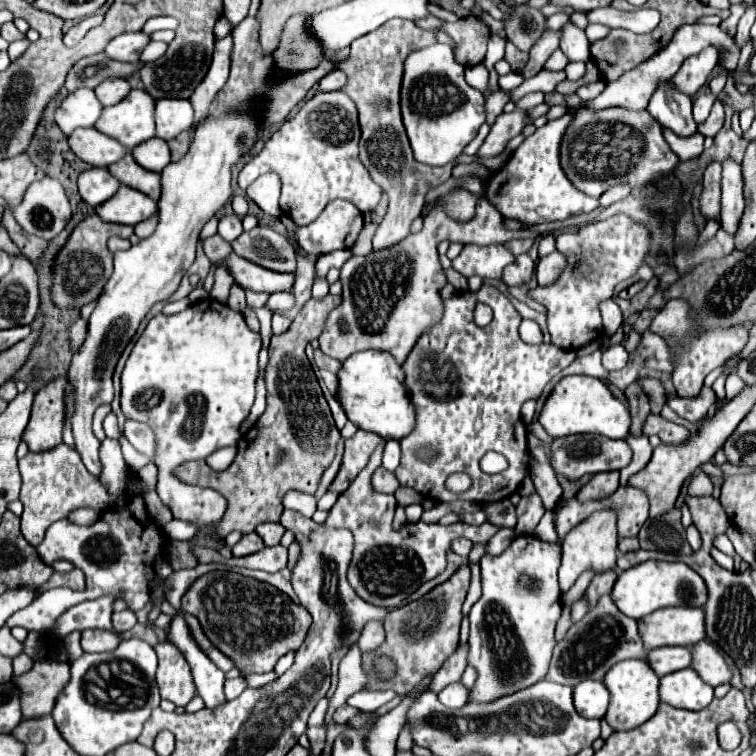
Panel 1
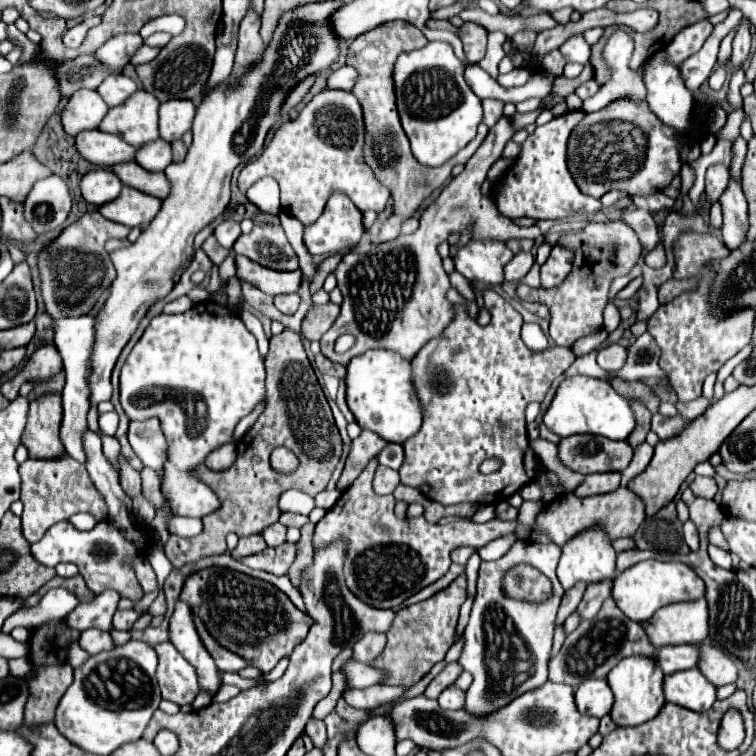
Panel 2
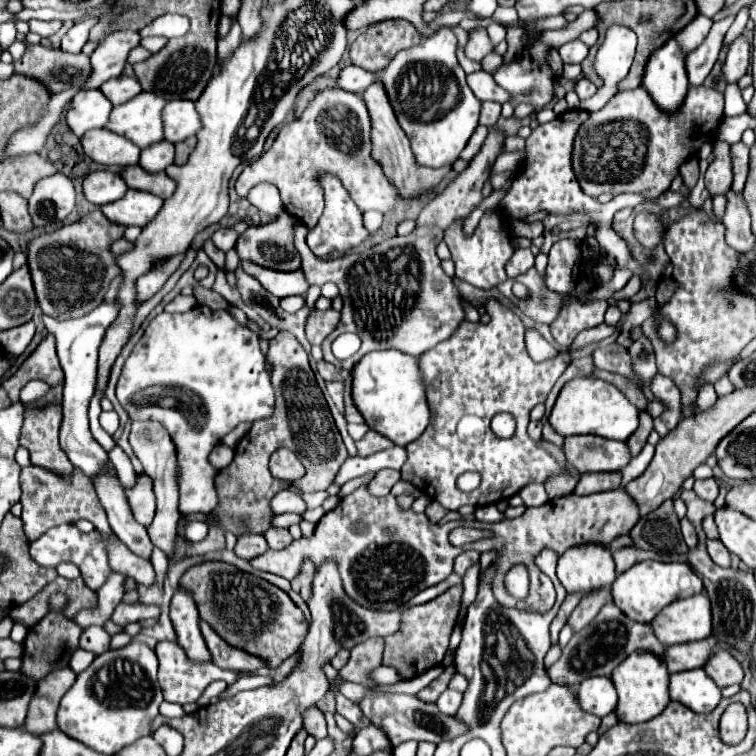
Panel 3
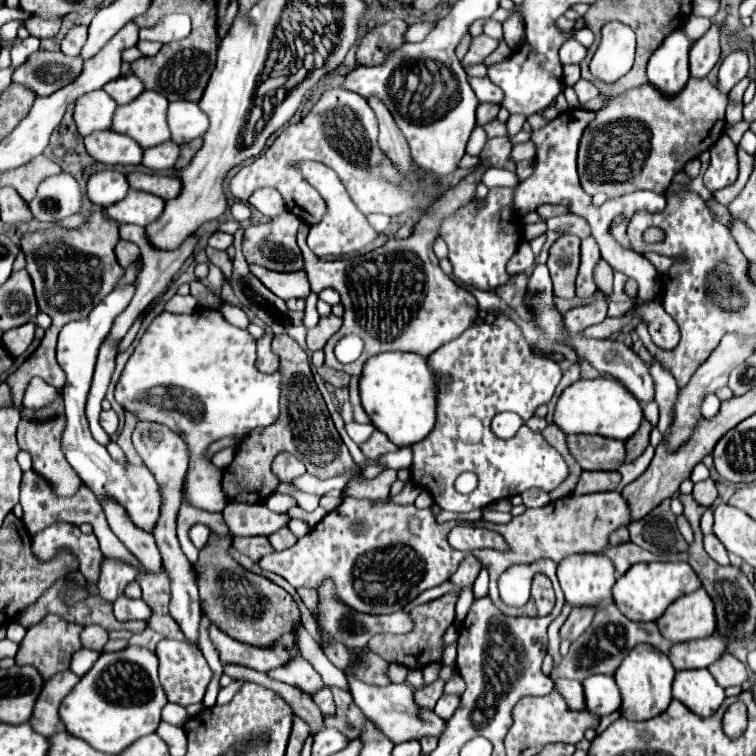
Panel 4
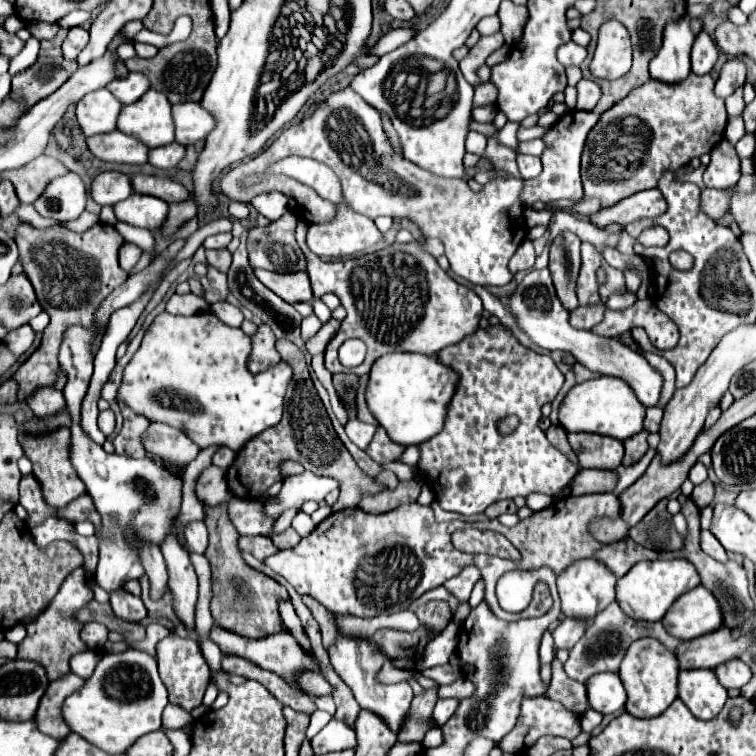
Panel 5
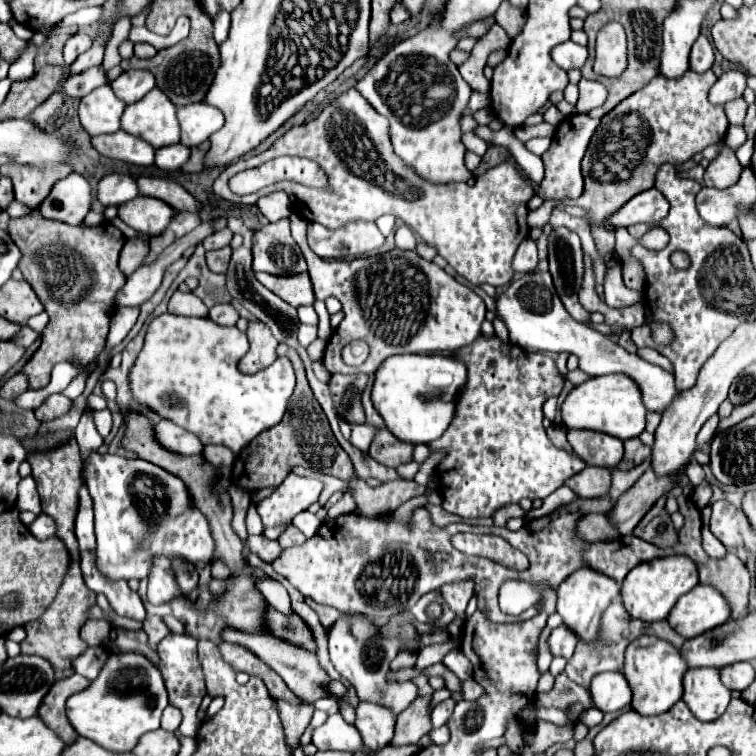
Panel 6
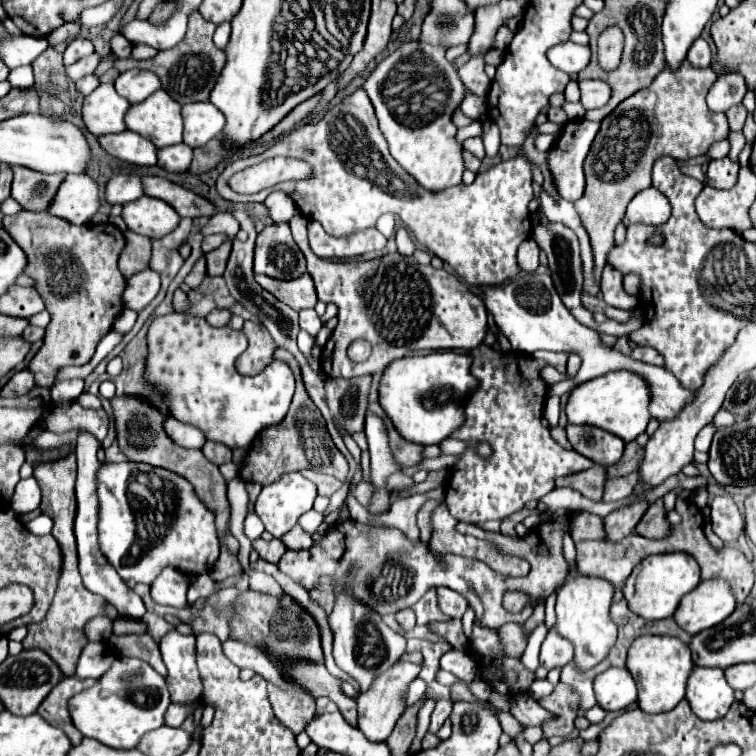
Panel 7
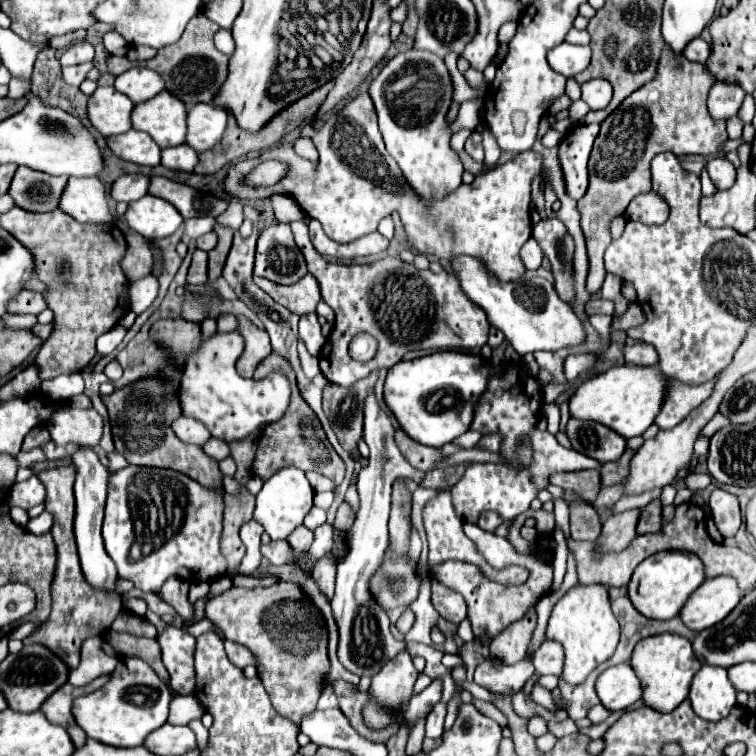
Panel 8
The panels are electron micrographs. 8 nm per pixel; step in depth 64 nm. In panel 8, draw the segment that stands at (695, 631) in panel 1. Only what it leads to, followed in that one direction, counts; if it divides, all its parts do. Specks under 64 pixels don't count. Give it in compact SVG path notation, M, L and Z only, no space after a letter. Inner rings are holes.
M732 576L708 578L682 608L680 618L688 628L700 632L722 622L742 600L738 582Z

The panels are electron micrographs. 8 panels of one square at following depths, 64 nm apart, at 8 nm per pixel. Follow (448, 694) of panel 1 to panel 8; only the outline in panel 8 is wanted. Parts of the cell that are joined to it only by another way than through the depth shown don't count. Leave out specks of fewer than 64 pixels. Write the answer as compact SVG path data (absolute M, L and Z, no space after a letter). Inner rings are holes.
M438 702L436 708L426 718L426 738L440 738L444 732L444 716L446 716L446 704Z

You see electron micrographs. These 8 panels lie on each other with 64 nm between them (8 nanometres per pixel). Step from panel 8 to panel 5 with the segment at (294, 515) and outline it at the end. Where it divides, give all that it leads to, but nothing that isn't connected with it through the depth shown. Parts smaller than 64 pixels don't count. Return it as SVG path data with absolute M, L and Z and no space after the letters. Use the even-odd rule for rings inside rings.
M304 472L300 476L288 476L282 484L282 490L264 504L264 514L268 518L280 518L286 510L300 510L308 500L324 500L324 496L338 486L332 478L322 478L312 472Z

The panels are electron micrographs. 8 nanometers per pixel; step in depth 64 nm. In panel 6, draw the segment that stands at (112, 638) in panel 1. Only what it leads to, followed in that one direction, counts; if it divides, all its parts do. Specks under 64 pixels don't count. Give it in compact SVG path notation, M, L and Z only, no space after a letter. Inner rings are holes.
M88 620L82 628L82 636L90 646L108 646L112 624L108 620Z

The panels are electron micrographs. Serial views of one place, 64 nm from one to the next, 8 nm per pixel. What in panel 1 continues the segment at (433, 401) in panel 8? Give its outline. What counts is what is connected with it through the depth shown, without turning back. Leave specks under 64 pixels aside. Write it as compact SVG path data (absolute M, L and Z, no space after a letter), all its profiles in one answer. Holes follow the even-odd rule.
M382 350L356 352L342 364L338 384L342 408L358 428L374 432L384 440L402 440L416 428L416 408L404 384L404 370L392 354Z

